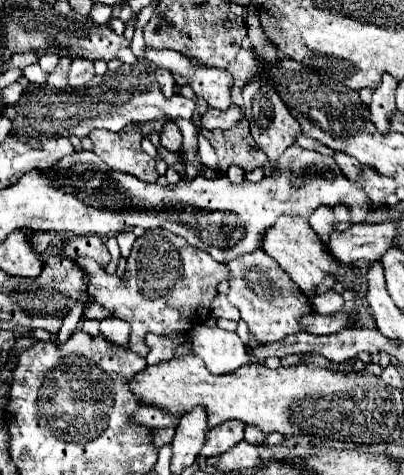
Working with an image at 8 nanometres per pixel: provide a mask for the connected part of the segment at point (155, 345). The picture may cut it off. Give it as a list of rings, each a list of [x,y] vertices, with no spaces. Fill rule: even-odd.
[[[174,332],[170,338],[148,334],[146,344],[150,347],[150,352],[146,356],[147,366],[170,360],[174,357],[176,348],[186,339],[187,334],[180,332]]]

